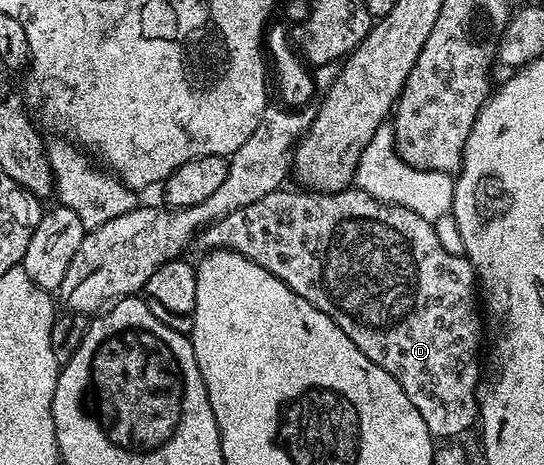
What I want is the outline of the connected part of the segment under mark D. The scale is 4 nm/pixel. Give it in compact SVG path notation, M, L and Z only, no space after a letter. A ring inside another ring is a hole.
M280 188L274 190L269 196L261 196L261 200L253 204L245 204L245 208L237 208L237 212L229 212L224 218L219 218L216 222L210 222L201 231L203 238L203 250L236 250L241 256L253 260L253 264L261 264L277 280L281 280L297 296L309 300L313 308L325 312L373 364L385 368L397 384L401 384L401 392L409 396L409 401L417 412L421 412L421 420L425 420L425 428L429 428L432 439L435 440L455 440L472 425L476 425L479 416L479 380L481 377L481 354L479 358L479 345L485 342L485 322L481 317L481 306L477 301L477 279L475 270L471 266L471 261L464 255L450 255L441 248L441 243L437 240L437 233L434 232L432 223L426 222L417 212L413 212L404 206L392 206L390 202L377 200L369 192L358 188L348 188L336 190L334 194L322 192L304 192L302 189L287 190Z

